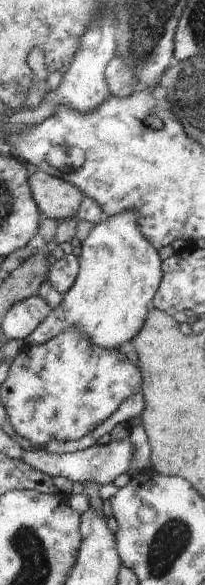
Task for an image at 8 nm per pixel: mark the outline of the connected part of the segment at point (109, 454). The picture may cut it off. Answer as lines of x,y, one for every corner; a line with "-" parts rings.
129,435
125,440
116,440
107,445
95,445
84,451
77,451
76,453
65,453
62,455
50,453
46,450
42,451
25,451
21,455
21,460
25,461
27,465
31,465
34,469
47,473
51,478
53,477
66,477
72,482
81,483
94,483
101,486
113,484
115,479
121,474
129,471
131,459
135,455
135,447
131,445

